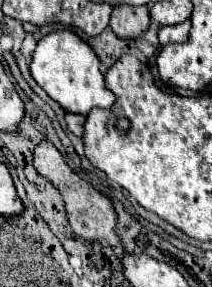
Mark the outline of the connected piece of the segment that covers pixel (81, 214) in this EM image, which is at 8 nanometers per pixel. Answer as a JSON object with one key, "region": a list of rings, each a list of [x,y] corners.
{"region":[[[41,141],[35,149],[33,149],[33,167],[37,169],[37,173],[41,177],[45,177],[63,197],[63,203],[65,203],[65,217],[69,221],[69,227],[73,231],[73,235],[77,237],[83,237],[83,239],[95,239],[95,241],[101,241],[101,243],[107,243],[107,245],[117,245],[117,235],[115,235],[115,211],[109,203],[109,199],[95,191],[87,181],[83,181],[67,163],[65,159],[61,157],[61,153],[49,143],[49,141]]]}

